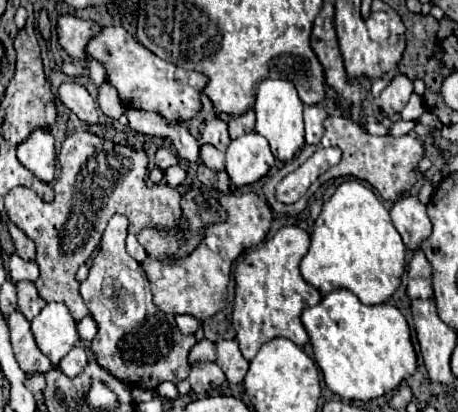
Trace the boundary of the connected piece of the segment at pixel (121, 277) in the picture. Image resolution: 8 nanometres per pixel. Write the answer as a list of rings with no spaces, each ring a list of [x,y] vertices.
[[[113,215],[103,233],[99,251],[91,263],[89,277],[81,283],[81,289],[79,289],[85,305],[91,311],[91,317],[97,323],[97,335],[91,341],[91,353],[97,359],[99,367],[107,369],[113,377],[129,383],[131,387],[155,389],[163,381],[171,381],[177,385],[179,381],[187,379],[187,375],[189,375],[187,355],[189,355],[189,347],[193,347],[193,343],[197,343],[197,339],[195,339],[195,335],[183,335],[179,331],[179,327],[175,325],[175,317],[159,311],[153,305],[149,279],[147,279],[143,267],[125,251],[125,237],[127,237],[127,217]]]

